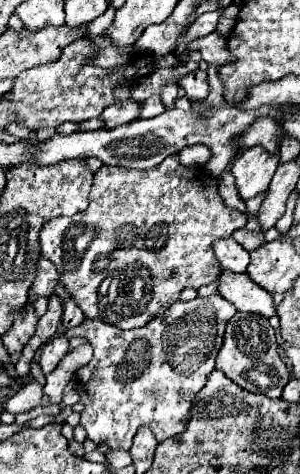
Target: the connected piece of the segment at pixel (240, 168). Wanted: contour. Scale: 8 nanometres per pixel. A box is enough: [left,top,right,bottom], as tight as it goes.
[232,145,278,201]

